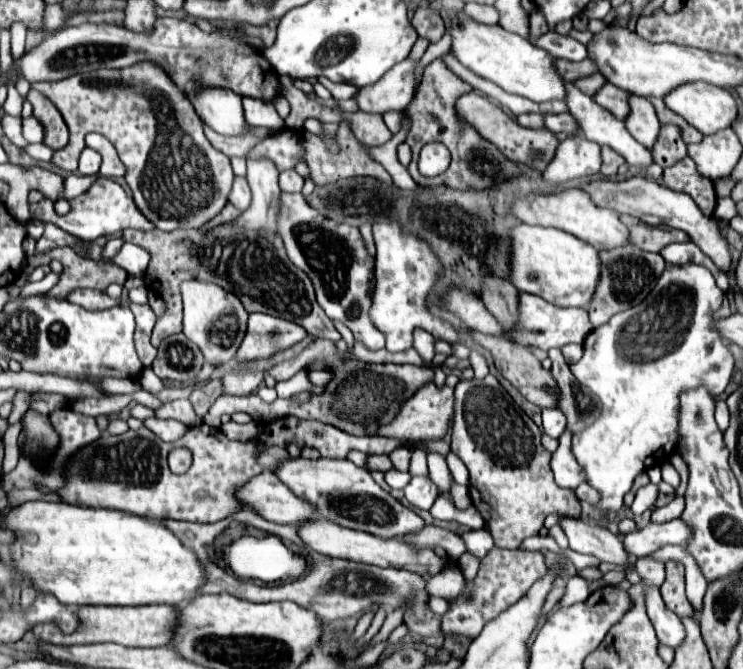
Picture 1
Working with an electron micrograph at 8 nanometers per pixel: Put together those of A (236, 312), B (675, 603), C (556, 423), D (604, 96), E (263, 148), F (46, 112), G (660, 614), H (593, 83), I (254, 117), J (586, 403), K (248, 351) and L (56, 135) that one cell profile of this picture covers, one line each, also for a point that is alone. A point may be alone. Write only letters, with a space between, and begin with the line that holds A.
A
B
C
D
E
F L
G
H
I
J
K

